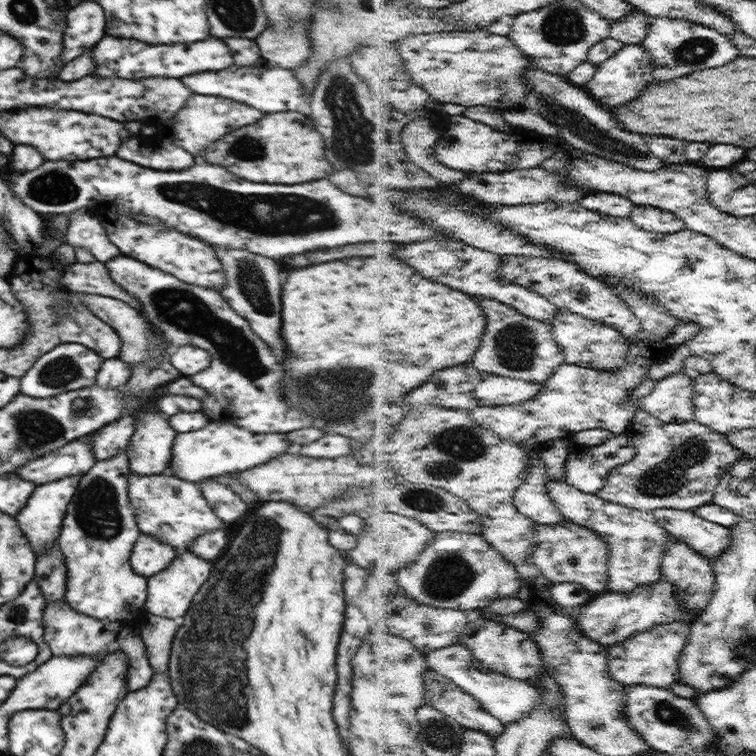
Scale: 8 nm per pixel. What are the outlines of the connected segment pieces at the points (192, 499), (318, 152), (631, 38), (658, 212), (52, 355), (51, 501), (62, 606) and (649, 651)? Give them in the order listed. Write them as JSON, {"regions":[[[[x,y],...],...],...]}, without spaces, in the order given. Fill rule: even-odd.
{"regions":[[[[130,472],[128,475],[128,500],[134,507],[141,534],[158,537],[182,553],[188,552],[194,537],[226,528],[226,523],[214,514],[197,483],[176,478],[172,474],[140,476]]],[[[304,111],[279,112],[266,114],[252,126],[222,135],[196,158],[208,164],[219,164],[234,176],[250,182],[302,184],[328,178],[331,173],[330,164],[326,164],[322,156],[322,146],[322,135],[314,130],[311,121],[304,118]]],[[[634,7],[633,15],[624,17],[621,21],[613,24],[611,37],[628,45],[644,44],[646,37],[650,34],[651,19],[652,16],[644,9]]],[[[637,205],[631,219],[646,230],[664,234],[676,234],[689,228],[678,213],[655,206]]],[[[69,342],[59,344],[43,354],[20,379],[20,393],[32,398],[54,398],[58,394],[95,385],[98,369],[105,361],[86,345]]],[[[74,475],[36,486],[26,506],[15,515],[20,530],[27,536],[36,556],[41,556],[42,551],[49,553],[52,547],[58,545],[57,540],[63,526],[63,516],[66,514],[68,503],[75,495],[80,479],[80,475]]],[[[66,600],[48,602],[43,614],[45,622],[44,640],[50,647],[53,656],[94,656],[107,652],[109,644],[115,644],[122,624],[98,620],[76,612]]],[[[690,621],[659,624],[611,646],[611,677],[626,685],[644,683],[653,687],[672,688],[681,682],[681,658],[685,654],[692,630],[693,625]]]]}

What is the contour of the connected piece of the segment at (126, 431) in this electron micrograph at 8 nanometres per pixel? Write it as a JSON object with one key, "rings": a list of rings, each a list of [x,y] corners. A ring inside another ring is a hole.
{"rings":[[[130,414],[104,425],[90,434],[92,437],[91,447],[97,461],[114,458],[123,450],[127,450],[131,436],[135,431],[135,419],[136,417]]]}

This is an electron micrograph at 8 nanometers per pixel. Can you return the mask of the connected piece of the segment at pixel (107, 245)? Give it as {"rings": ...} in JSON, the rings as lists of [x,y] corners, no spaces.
{"rings":[[[91,207],[81,208],[70,213],[70,224],[64,242],[73,247],[84,248],[96,261],[105,264],[121,253],[119,248],[110,242],[101,220],[90,209]]]}

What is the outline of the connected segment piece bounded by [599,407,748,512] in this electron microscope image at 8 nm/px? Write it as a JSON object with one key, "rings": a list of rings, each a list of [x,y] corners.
{"rings":[[[642,407],[639,408],[628,432],[637,444],[636,458],[621,467],[614,468],[609,483],[599,495],[606,500],[641,511],[655,512],[659,508],[680,508],[690,511],[714,503],[723,476],[734,468],[739,460],[748,456],[729,439],[728,435],[716,432],[697,420],[668,424]]]}

